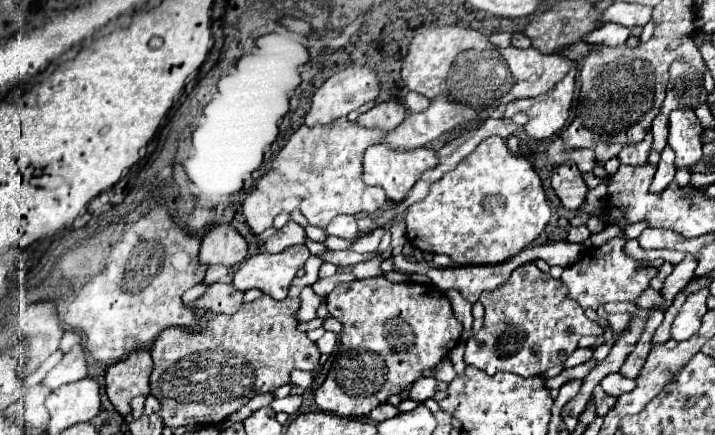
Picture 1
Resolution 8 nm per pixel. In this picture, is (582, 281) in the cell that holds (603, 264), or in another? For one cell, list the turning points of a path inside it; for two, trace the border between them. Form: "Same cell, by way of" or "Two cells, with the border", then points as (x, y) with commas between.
Same cell, by way of (595, 277)

